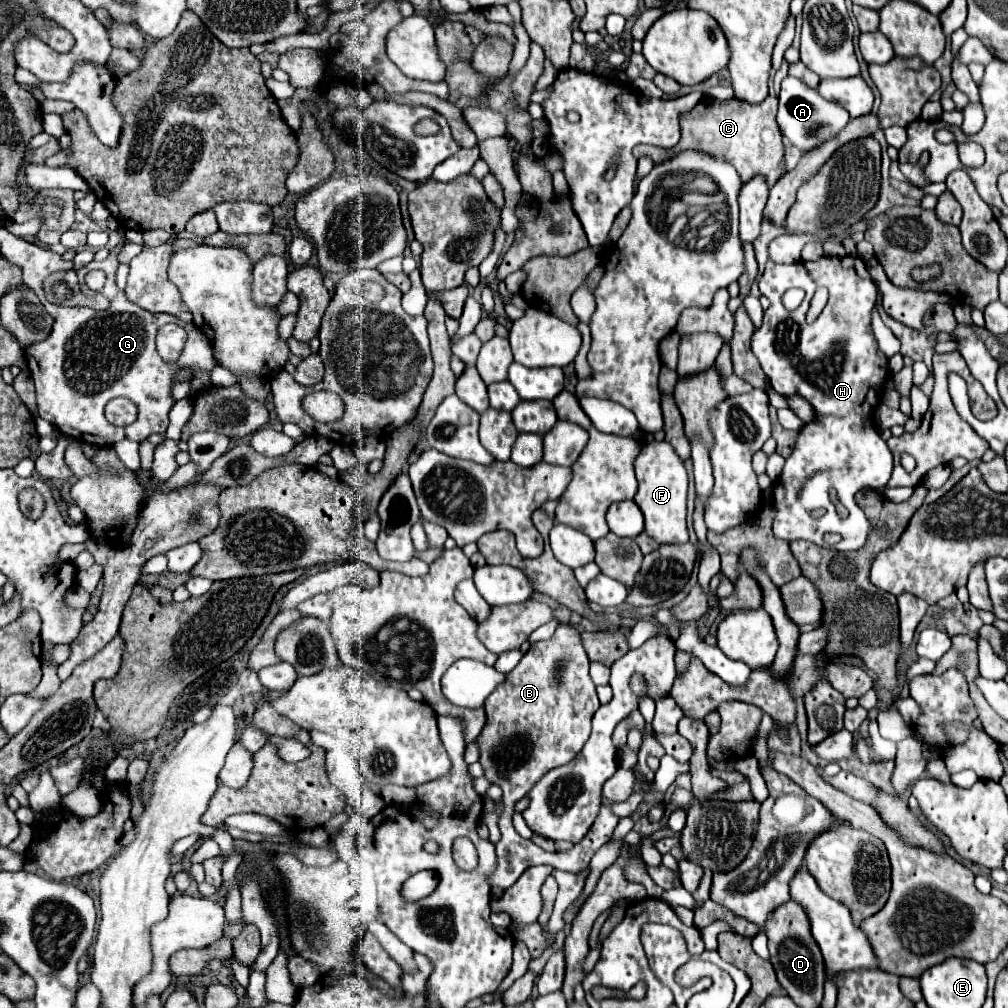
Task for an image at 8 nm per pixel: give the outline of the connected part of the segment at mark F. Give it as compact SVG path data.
M666 440L646 442L640 448L640 454L634 460L636 478L638 478L638 492L634 502L640 506L646 518L646 532L658 544L686 544L688 530L686 530L686 490L688 490L688 472L684 462L678 454L668 446Z

